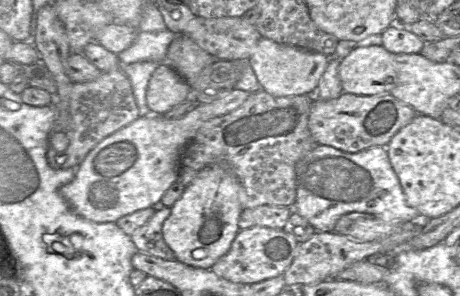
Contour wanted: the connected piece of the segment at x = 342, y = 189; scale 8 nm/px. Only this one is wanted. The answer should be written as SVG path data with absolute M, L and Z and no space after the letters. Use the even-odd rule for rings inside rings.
M317 144L297 162L295 173L297 195L292 209L318 232L333 232L338 219L351 212L371 214L385 222L420 222L419 212L406 202L386 147L349 153Z

